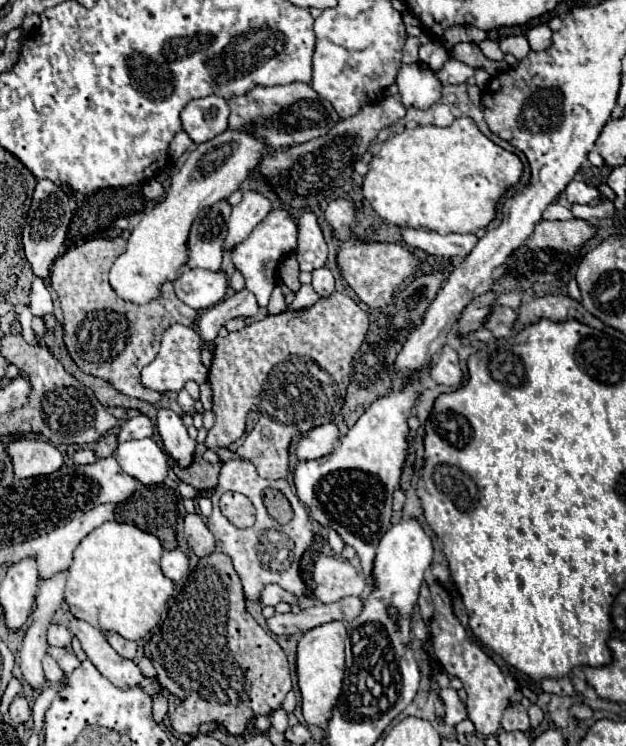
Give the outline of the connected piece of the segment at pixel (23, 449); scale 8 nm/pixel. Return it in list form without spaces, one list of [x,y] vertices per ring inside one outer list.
[[[9,438],[5,442],[5,452],[13,462],[17,478],[45,476],[59,470],[63,464],[63,454],[57,450],[55,444],[35,438]]]

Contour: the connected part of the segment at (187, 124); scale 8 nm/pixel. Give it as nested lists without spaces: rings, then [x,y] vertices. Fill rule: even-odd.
[[[219,96],[191,100],[181,112],[183,130],[195,144],[209,142],[217,134],[225,132],[229,126],[227,120],[229,120],[229,106]]]

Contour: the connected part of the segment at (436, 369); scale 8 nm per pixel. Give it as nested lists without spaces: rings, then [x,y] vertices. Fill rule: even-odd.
[[[443,346],[443,350],[435,356],[433,366],[429,368],[431,378],[437,384],[445,386],[459,386],[463,380],[463,372],[459,368],[459,358],[457,352],[451,346]]]

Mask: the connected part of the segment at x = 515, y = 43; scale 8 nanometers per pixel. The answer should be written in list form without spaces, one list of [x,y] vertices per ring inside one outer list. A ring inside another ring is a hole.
[[[509,36],[509,38],[503,38],[499,42],[499,48],[503,50],[503,54],[513,54],[517,60],[525,58],[529,54],[529,50],[531,50],[525,36]]]

